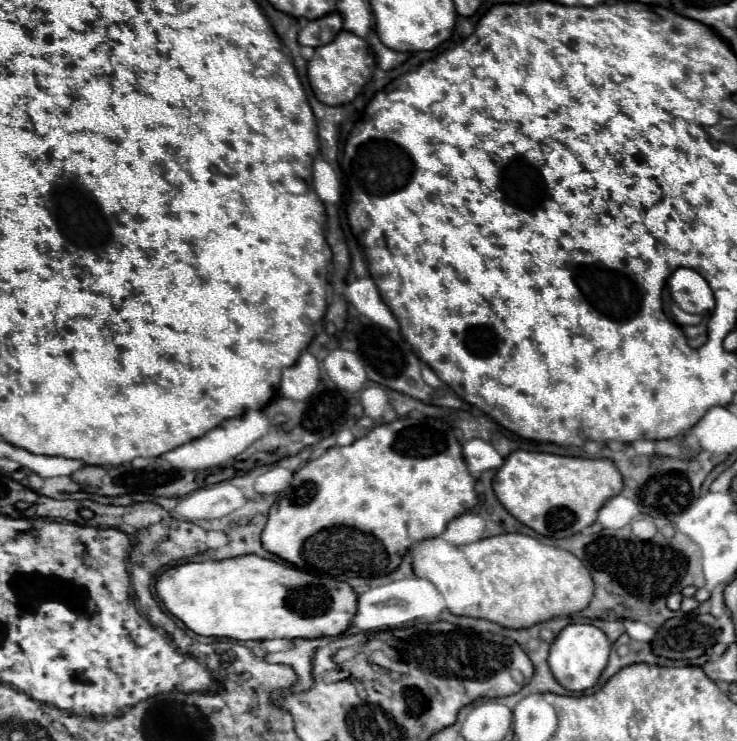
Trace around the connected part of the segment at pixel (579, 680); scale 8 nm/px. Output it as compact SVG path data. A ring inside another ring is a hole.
M568 624L552 642L548 666L552 668L552 674L564 688L572 692L582 692L592 688L598 682L602 670L606 668L610 650L612 650L612 644L600 628L592 624Z

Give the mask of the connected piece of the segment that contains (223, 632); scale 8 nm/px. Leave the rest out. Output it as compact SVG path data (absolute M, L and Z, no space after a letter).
M256 554L172 566L158 578L156 594L192 632L232 640L342 636L352 624L358 602L358 594L346 582L314 576Z

